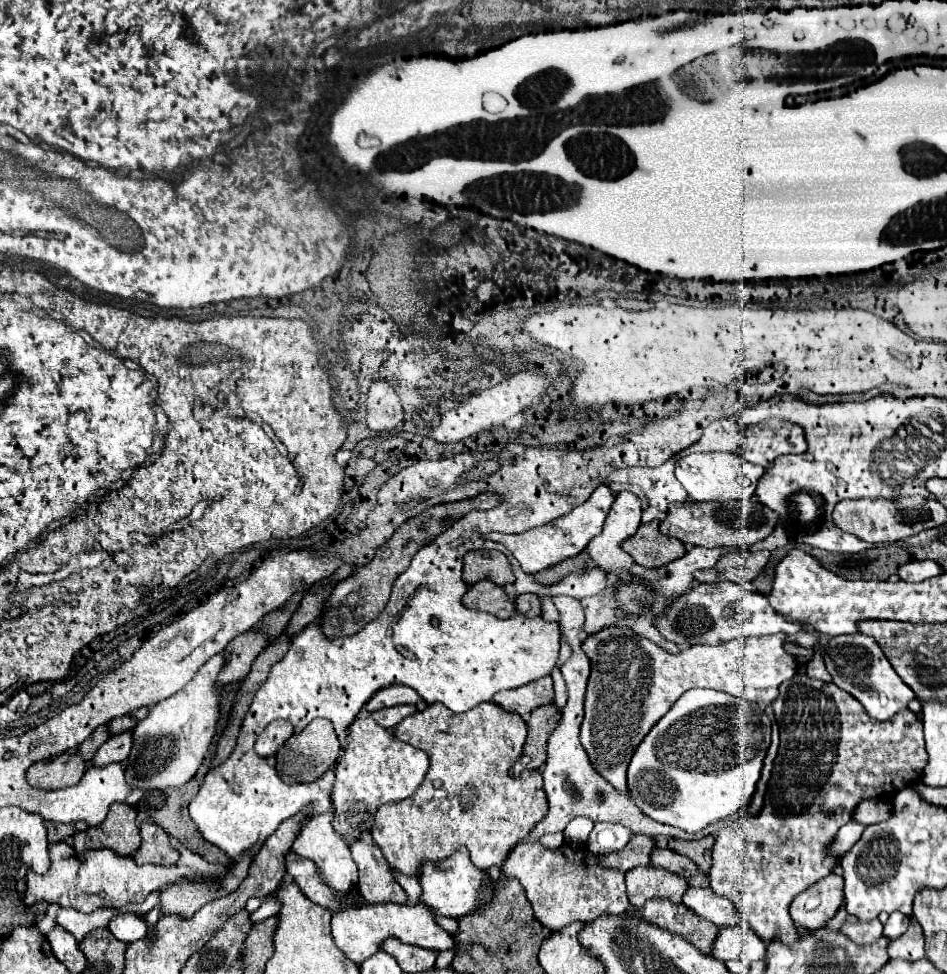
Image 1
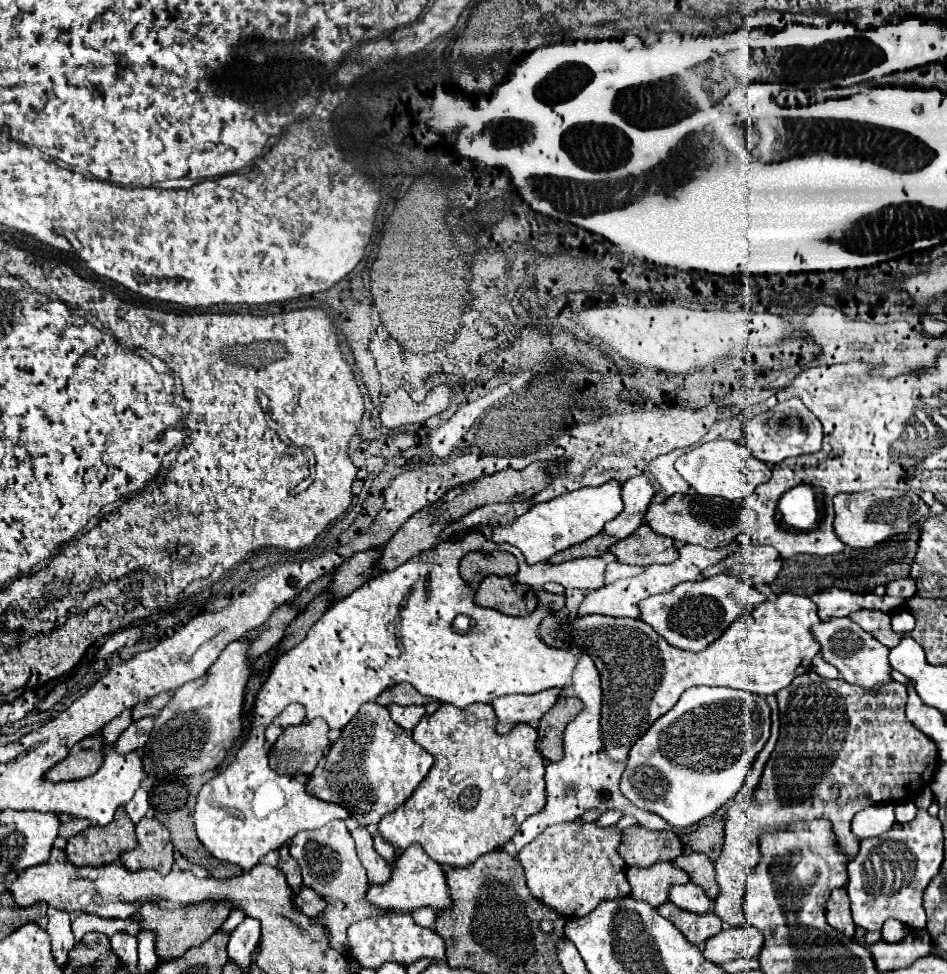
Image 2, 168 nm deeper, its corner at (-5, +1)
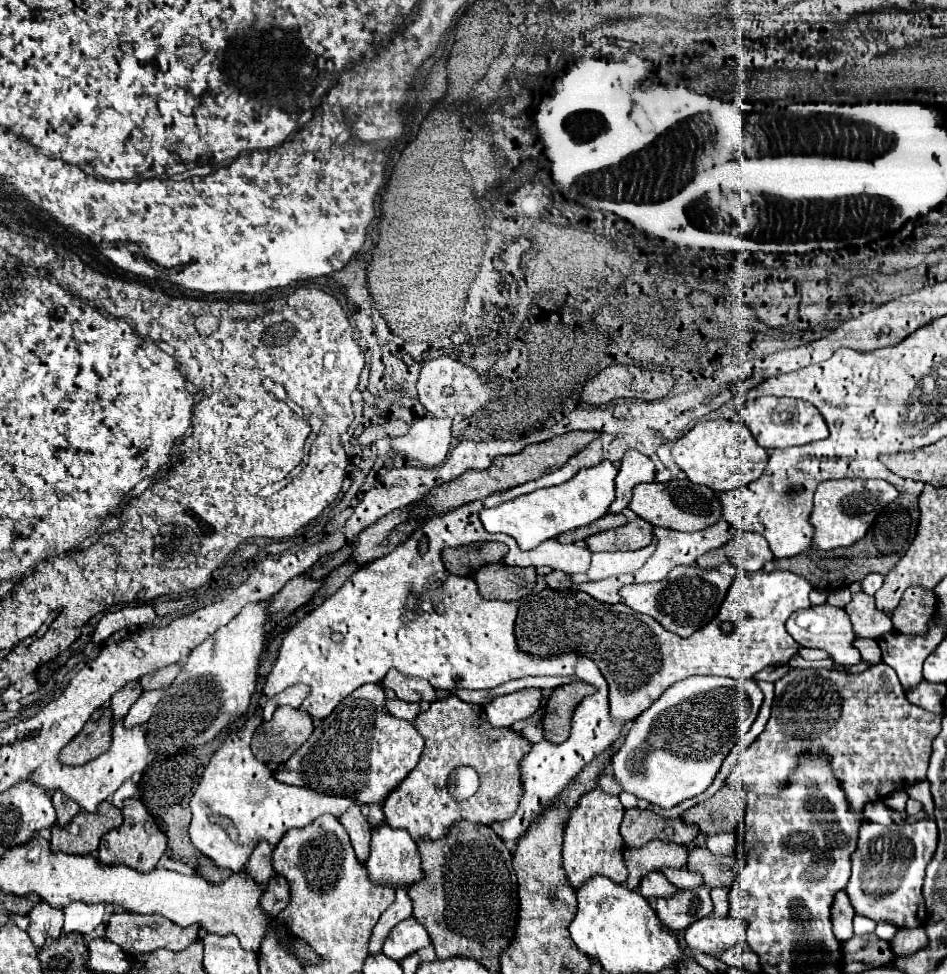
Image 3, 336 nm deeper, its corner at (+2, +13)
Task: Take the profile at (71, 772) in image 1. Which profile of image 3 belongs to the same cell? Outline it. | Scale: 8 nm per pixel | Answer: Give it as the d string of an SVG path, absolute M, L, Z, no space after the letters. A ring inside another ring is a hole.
M107 706L95 710L83 730L61 750L59 762L67 766L83 766L97 758L111 744L111 710Z

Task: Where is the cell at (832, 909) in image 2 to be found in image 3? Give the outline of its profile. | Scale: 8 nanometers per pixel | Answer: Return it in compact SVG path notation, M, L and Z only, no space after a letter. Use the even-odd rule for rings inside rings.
M839 890L833 898L831 906L831 922L833 922L833 932L839 942L845 942L853 936L853 916L855 910L851 908L851 902L843 890Z

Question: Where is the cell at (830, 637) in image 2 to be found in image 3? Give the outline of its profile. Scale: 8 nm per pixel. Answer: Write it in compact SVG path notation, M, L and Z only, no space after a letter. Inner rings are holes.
M825 602L825 604L819 604L819 606L797 610L787 620L787 632L805 648L821 648L821 650L825 650L837 664L853 666L853 664L861 662L861 654L853 646L853 642L857 640L857 634L853 634L853 624L849 622L847 612L843 608L839 608L839 606L829 606Z

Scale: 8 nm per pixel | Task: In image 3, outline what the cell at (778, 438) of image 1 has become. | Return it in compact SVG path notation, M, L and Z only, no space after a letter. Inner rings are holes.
M761 396L757 400L745 402L739 410L745 424L749 426L753 438L757 444L761 444L765 450L773 448L787 448L787 446L801 446L815 440L823 440L829 436L827 424L817 408L813 408L809 402L787 398L787 396Z

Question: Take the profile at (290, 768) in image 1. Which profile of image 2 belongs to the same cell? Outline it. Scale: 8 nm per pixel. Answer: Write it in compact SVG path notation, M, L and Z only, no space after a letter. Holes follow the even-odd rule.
M320 718L298 726L288 726L268 752L270 766L278 774L310 776L330 746L328 730L328 724Z

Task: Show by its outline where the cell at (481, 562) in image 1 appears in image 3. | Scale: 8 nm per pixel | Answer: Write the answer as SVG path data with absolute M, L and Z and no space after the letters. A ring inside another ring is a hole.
M477 542L461 548L445 548L441 552L441 558L451 574L473 576L485 564L501 562L507 550L509 548L501 542Z

